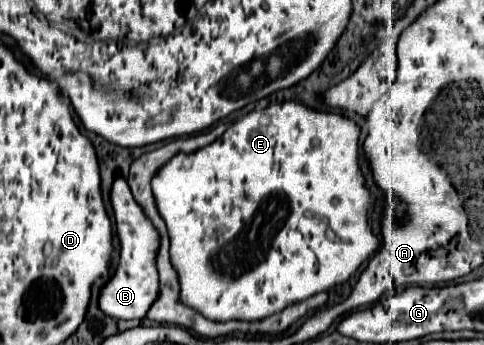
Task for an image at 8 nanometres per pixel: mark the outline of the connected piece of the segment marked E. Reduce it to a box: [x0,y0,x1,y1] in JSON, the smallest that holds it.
[152,102,380,322]

